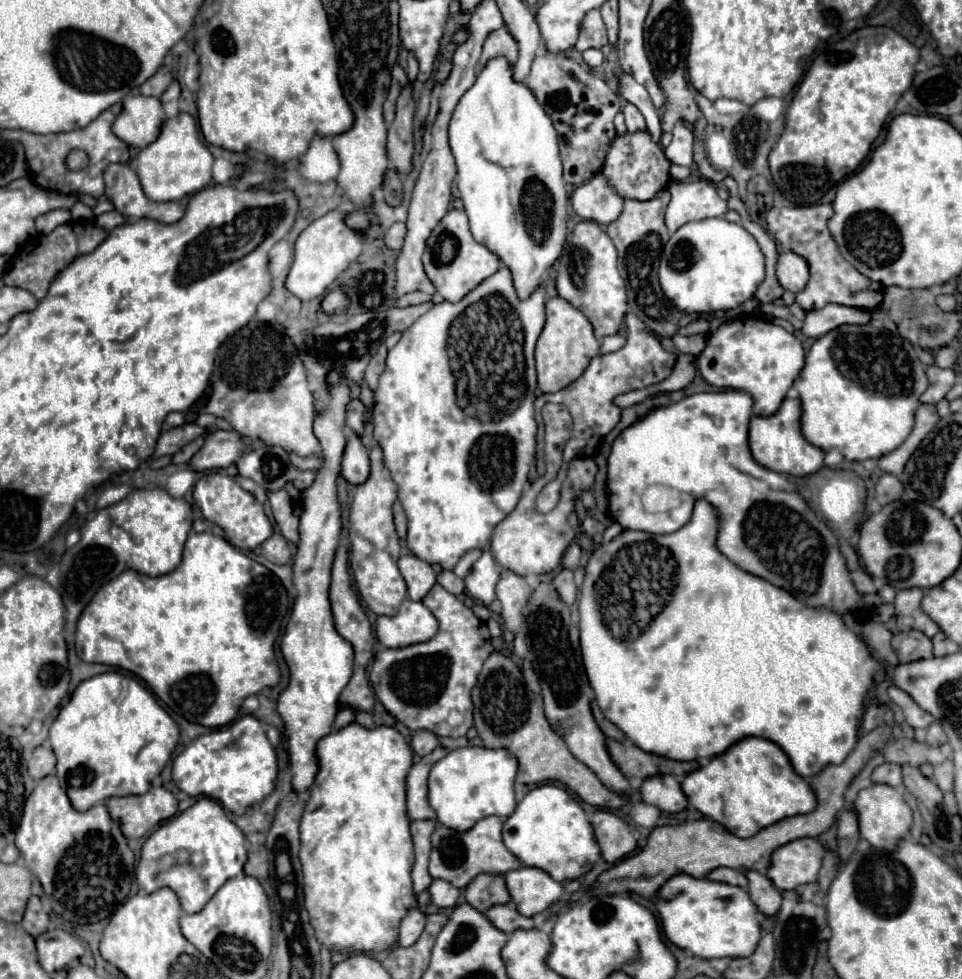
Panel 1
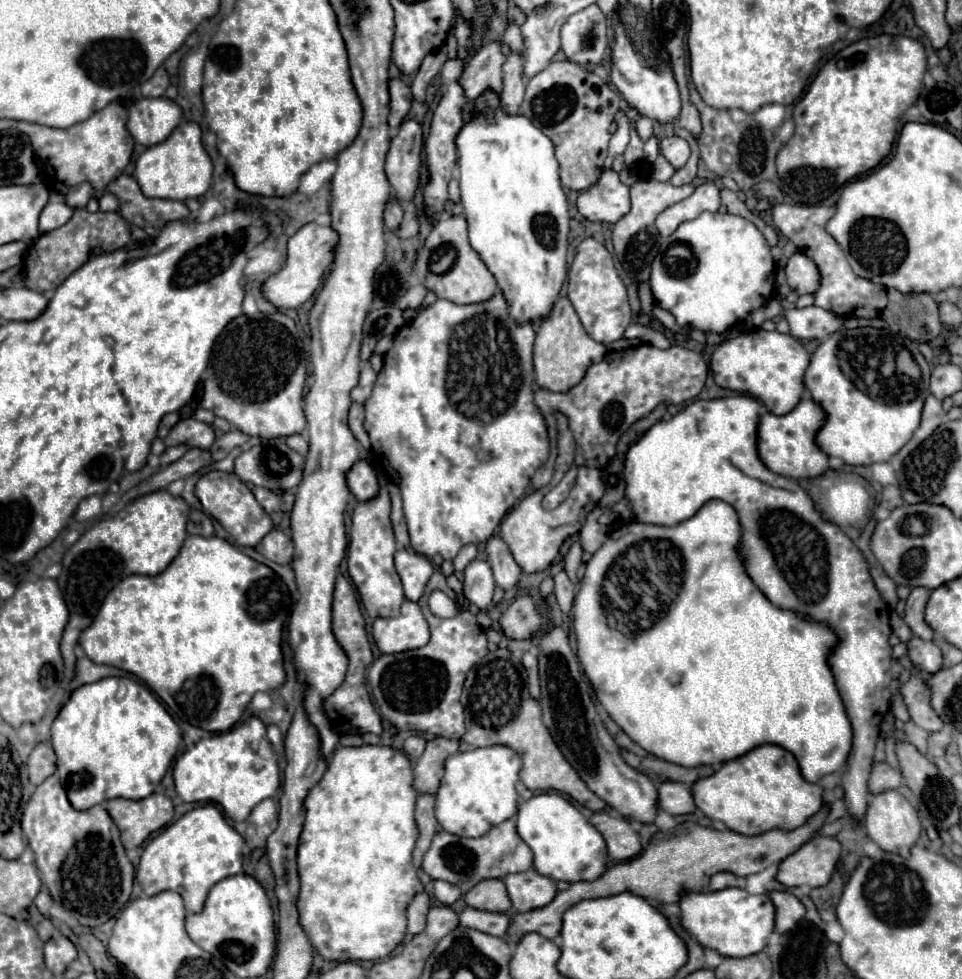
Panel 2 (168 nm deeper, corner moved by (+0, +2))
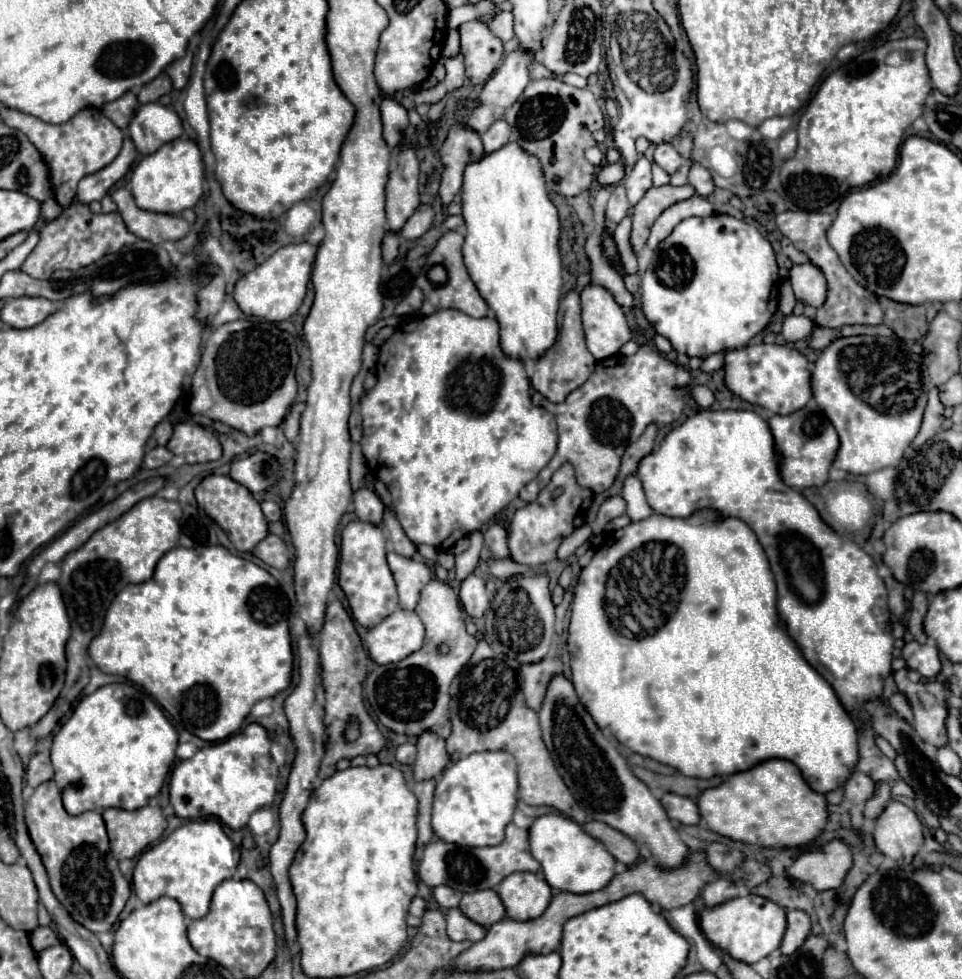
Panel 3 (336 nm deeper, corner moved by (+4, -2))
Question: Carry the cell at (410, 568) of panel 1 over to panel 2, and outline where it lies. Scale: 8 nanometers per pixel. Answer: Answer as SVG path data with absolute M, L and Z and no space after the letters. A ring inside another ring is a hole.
M408 549L396 551L394 561L396 561L396 571L398 571L402 585L404 585L406 599L418 601L424 593L428 579L434 573L432 563L424 555L418 555L418 553L408 551Z

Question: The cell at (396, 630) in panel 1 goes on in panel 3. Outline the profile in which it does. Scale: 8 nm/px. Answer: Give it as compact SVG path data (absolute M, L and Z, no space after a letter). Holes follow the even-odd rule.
M398 609L380 625L372 627L366 647L374 663L388 665L418 651L424 641L424 625L414 611Z

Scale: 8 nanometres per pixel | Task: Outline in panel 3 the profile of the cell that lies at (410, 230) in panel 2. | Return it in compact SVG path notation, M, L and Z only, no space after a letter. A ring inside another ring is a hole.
M420 205L416 209L416 213L406 221L406 225L400 231L400 235L406 237L406 239L418 239L432 227L432 223L434 223L434 209L432 209L432 205Z

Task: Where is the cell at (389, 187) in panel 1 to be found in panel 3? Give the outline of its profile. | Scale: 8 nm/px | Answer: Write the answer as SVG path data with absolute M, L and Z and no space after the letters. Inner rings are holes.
M388 233L384 237L382 255L384 255L386 265L392 265L392 261L396 261L396 257L398 257L398 235L396 233Z

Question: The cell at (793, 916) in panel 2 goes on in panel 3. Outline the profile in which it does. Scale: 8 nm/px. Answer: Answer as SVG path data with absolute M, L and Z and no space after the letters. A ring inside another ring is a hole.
M788 911L788 929L784 933L780 951L784 955L796 953L810 935L810 927L812 927L810 917L804 911Z

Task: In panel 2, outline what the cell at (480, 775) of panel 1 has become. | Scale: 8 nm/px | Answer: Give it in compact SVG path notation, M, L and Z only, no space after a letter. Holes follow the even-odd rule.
M506 745L472 749L448 757L436 793L436 819L440 827L460 837L480 837L490 827L516 815L516 783L520 765L520 755Z

